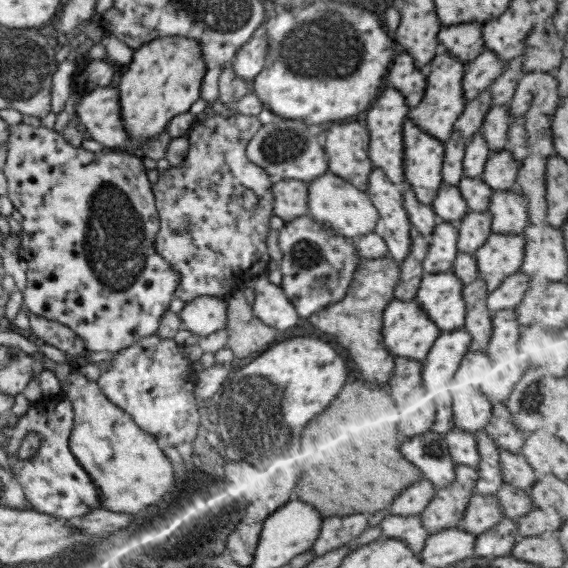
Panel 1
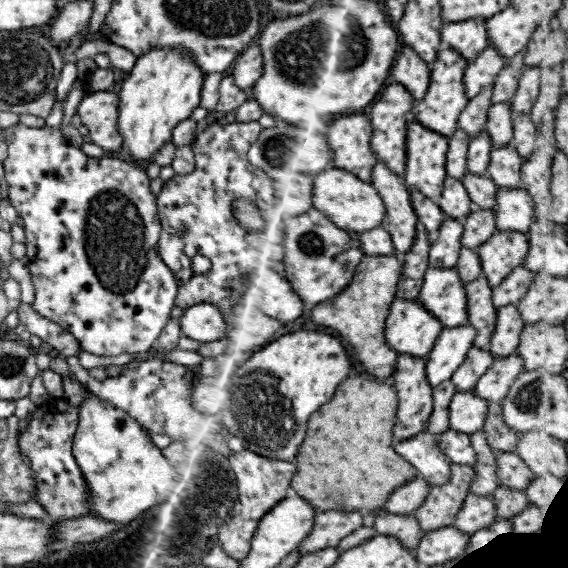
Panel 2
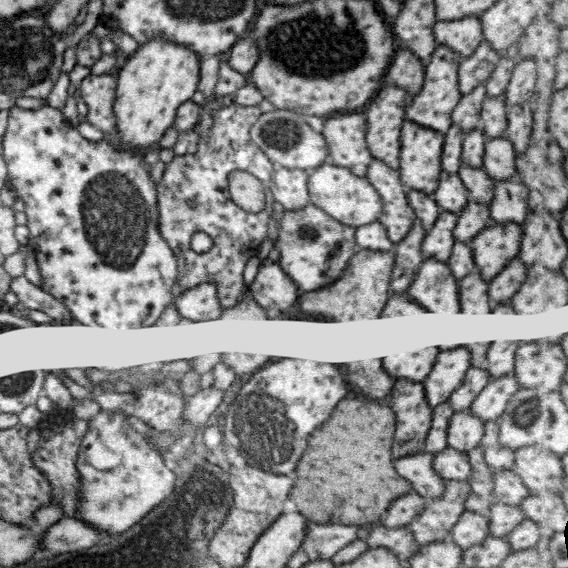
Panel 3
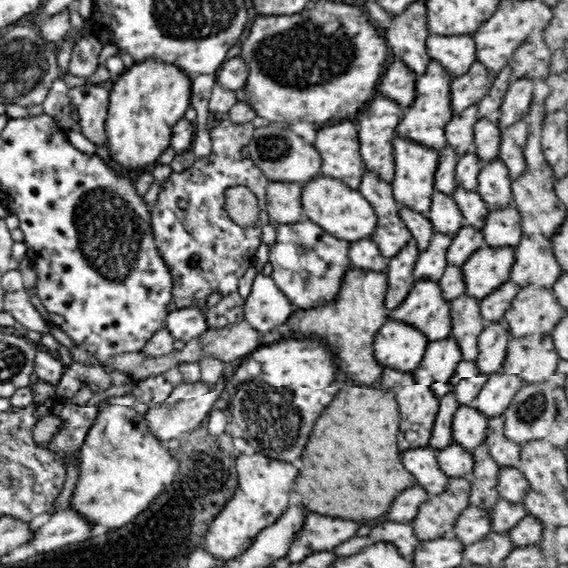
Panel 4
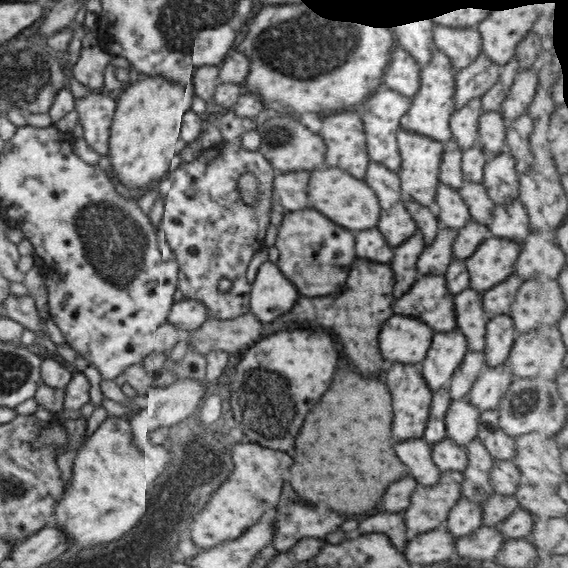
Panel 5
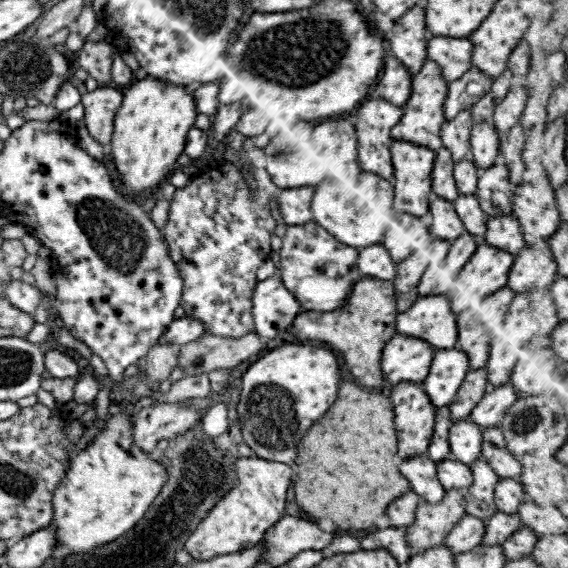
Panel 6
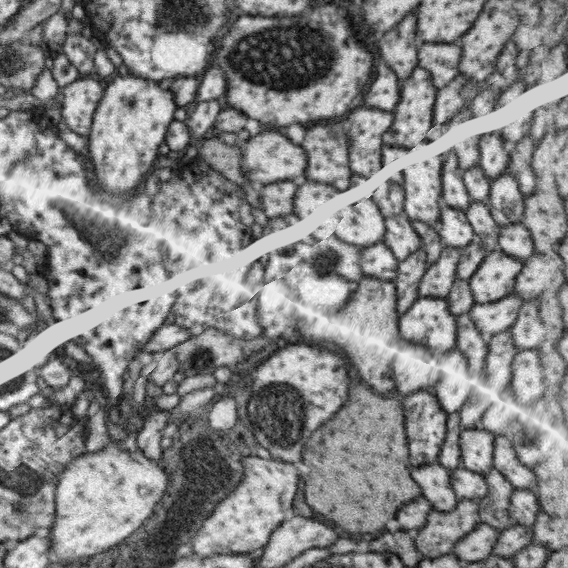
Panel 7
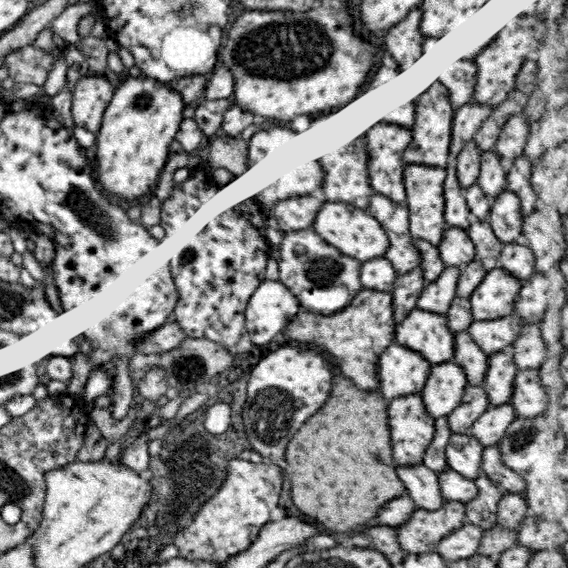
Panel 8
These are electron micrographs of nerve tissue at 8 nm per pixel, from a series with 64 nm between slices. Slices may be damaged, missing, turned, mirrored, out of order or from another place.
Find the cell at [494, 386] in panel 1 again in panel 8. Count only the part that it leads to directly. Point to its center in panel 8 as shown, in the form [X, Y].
[487, 430]

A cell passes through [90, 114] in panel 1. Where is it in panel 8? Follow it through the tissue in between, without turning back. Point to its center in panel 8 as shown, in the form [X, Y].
[89, 97]

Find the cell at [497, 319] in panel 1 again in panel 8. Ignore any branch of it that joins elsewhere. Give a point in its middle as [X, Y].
[498, 384]

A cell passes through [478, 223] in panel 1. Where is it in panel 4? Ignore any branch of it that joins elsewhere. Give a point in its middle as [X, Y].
[468, 238]

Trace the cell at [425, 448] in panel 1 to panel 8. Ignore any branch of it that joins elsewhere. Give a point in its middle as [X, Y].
[422, 484]

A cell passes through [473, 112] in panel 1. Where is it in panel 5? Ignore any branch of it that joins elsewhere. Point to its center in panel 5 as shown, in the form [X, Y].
[463, 125]

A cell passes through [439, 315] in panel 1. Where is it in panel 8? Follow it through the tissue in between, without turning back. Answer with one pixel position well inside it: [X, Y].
[423, 331]

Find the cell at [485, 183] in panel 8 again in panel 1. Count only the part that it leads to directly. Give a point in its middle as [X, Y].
[496, 121]

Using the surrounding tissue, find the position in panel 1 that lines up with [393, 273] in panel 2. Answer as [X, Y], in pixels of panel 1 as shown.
[387, 281]

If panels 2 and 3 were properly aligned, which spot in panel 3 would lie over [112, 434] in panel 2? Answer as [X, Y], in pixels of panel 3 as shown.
[115, 442]

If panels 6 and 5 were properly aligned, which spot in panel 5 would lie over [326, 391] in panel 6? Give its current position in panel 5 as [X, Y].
[322, 376]

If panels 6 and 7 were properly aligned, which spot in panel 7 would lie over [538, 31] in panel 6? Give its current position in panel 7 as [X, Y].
[528, 30]

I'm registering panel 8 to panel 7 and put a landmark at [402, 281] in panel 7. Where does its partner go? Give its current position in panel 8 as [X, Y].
[402, 291]

